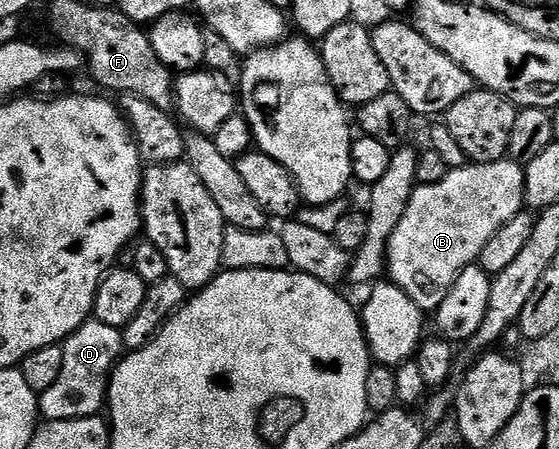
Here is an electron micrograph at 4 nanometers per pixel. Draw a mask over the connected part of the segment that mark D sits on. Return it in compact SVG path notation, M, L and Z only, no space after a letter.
M93 318L88 319L63 341L62 349L64 363L59 381L39 397L41 415L46 420L99 415L109 395L110 375L125 351L121 329L107 326Z

